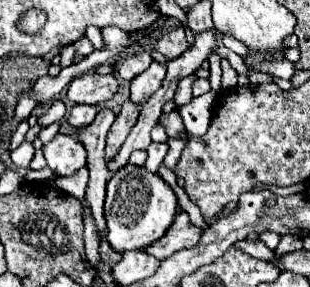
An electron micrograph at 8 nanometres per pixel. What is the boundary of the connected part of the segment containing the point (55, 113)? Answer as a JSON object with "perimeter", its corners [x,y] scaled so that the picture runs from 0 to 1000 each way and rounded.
{"perimeter":[[[177,352],[177,359],[165,366],[165,380],[158,380],[145,401],[132,401],[132,408],[119,415],[126,443],[152,443],[152,436],[165,436],[171,422],[203,415],[210,387],[216,387],[216,380],[210,380],[210,359],[203,359],[203,352]]]}

